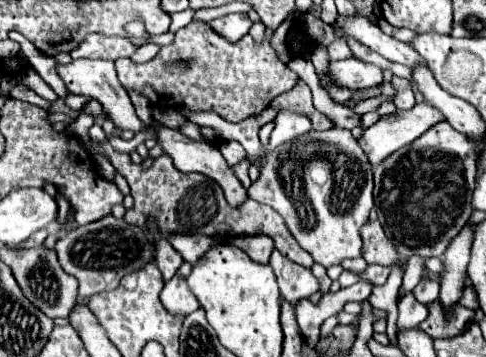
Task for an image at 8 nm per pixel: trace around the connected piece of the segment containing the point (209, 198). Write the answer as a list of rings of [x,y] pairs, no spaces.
[[[95,143],[95,151],[103,153],[109,157],[109,161],[113,163],[113,167],[127,179],[129,187],[131,187],[131,195],[135,199],[135,205],[125,213],[125,221],[141,225],[147,231],[147,223],[145,217],[153,215],[157,217],[159,223],[159,231],[163,233],[203,233],[203,235],[257,235],[257,233],[265,233],[275,241],[275,247],[291,261],[303,265],[303,267],[311,267],[313,259],[311,255],[295,241],[295,237],[289,233],[285,221],[281,219],[281,215],[277,215],[271,207],[261,205],[253,199],[247,199],[245,205],[241,205],[241,209],[233,209],[227,205],[221,187],[201,175],[201,173],[183,173],[173,165],[173,159],[169,155],[161,155],[153,161],[153,165],[149,169],[143,169],[141,165],[133,165],[129,155],[125,153],[117,153],[111,149],[109,143]]]

